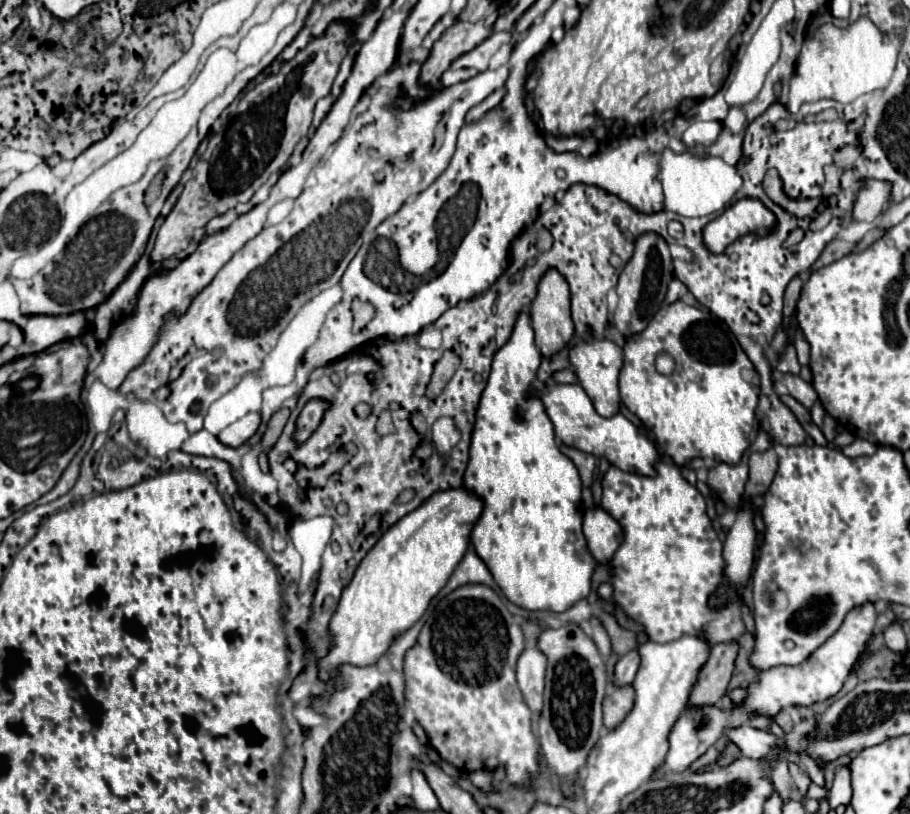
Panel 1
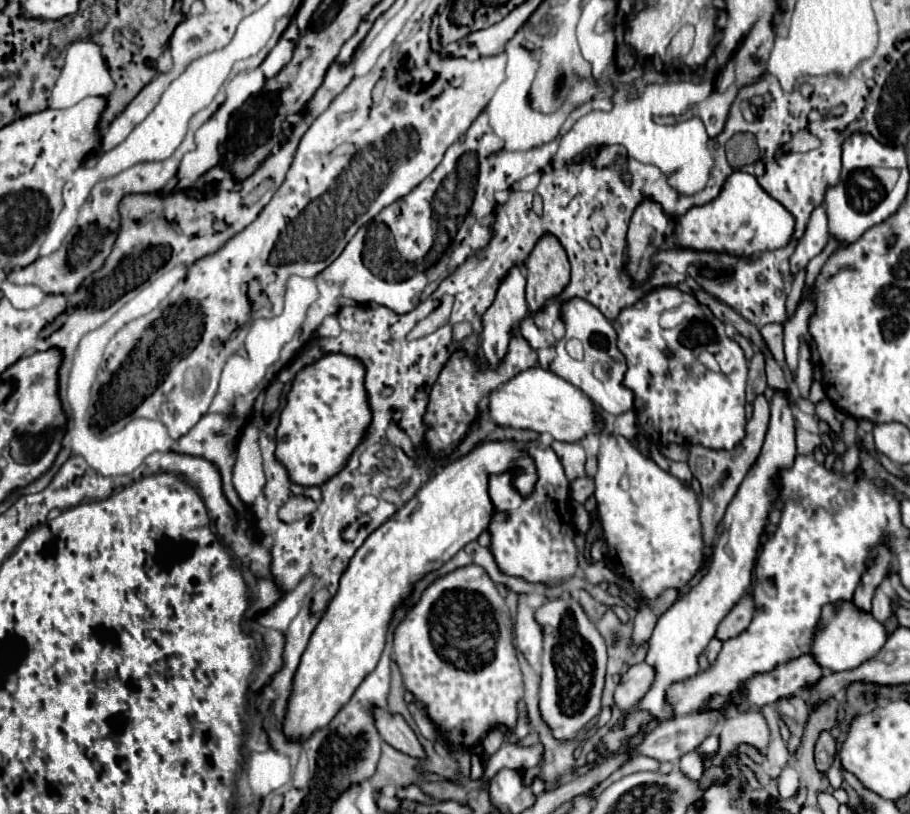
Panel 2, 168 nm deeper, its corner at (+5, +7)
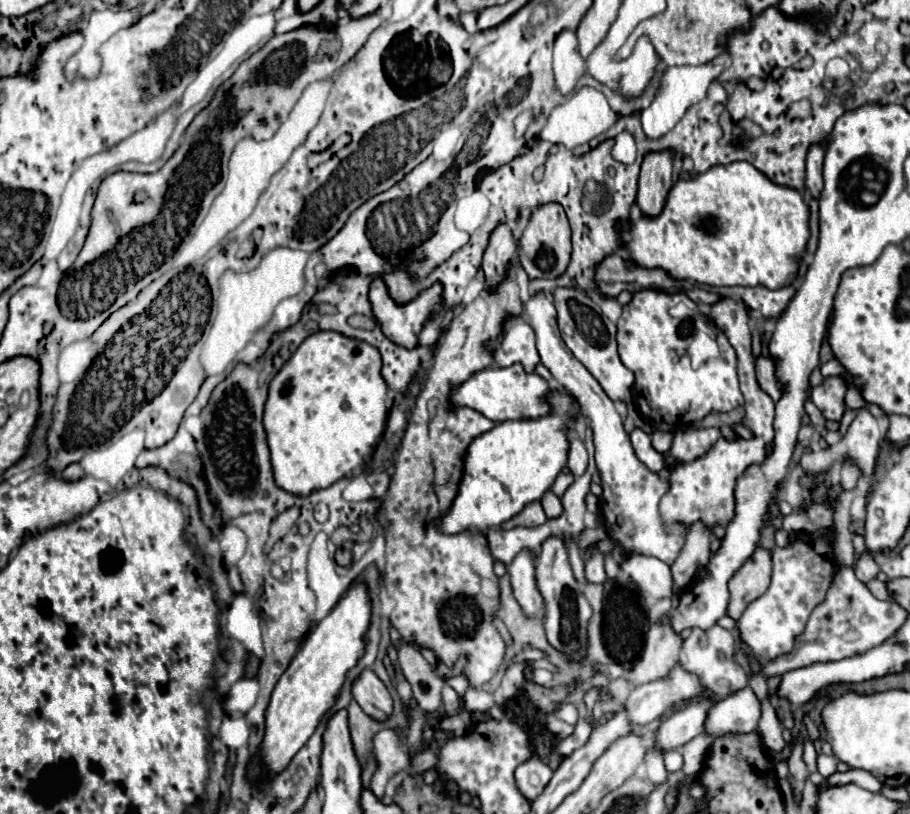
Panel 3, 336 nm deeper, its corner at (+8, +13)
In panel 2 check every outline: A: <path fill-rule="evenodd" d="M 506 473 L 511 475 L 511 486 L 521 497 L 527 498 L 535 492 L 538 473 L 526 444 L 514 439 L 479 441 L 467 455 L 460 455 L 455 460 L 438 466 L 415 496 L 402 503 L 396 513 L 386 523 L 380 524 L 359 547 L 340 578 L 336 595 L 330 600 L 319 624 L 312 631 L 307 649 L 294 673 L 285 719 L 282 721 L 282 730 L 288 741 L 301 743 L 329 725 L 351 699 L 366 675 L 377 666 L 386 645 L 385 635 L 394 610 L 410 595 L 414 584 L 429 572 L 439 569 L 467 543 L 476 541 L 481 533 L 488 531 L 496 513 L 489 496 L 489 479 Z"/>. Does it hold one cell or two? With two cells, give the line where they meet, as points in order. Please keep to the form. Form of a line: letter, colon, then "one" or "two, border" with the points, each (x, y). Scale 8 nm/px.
A: one

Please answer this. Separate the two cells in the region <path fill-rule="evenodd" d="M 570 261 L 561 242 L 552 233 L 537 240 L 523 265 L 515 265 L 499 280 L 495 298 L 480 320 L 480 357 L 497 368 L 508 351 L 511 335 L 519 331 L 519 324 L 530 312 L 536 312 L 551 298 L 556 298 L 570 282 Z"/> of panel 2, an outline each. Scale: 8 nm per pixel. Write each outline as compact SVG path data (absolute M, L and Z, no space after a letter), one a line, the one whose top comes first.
M552 233L537 240L531 253L522 265L526 279L526 302L529 312L536 312L551 298L556 298L570 282L570 261L561 242Z
M518 264L499 280L495 298L491 305L484 311L480 320L480 357L485 358L488 365L497 368L499 362L508 351L511 335L519 331L519 324L528 316L529 309L526 302L526 279L522 271L522 265Z

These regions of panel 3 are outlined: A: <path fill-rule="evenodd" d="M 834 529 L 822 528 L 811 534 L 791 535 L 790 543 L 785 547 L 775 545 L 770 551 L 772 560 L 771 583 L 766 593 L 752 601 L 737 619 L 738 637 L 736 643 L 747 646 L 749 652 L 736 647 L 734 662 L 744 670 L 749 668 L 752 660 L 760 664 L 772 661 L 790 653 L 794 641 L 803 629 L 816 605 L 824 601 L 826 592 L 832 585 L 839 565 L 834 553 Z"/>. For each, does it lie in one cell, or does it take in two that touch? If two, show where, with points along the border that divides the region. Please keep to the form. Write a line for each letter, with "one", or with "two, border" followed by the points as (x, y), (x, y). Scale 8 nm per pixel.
A: one

